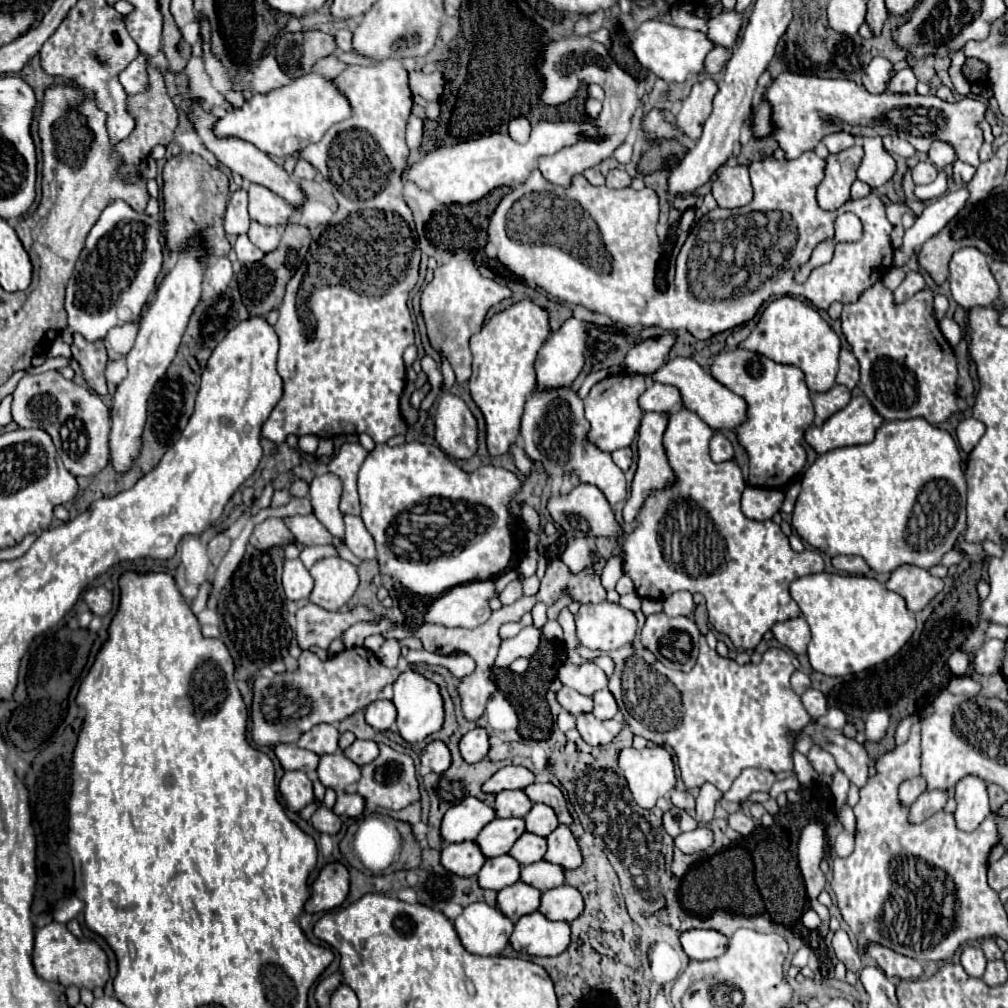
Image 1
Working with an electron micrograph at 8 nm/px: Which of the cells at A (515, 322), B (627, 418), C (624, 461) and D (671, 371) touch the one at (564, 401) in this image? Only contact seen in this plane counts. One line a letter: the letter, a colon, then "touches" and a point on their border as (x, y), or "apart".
A: touches (523, 413)
B: touches (588, 430)
C: touches (615, 463)
D: apart

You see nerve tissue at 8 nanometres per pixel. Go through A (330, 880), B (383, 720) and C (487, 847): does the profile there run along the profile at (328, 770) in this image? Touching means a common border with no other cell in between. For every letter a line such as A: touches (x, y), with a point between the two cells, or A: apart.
A: apart
B: apart
C: apart

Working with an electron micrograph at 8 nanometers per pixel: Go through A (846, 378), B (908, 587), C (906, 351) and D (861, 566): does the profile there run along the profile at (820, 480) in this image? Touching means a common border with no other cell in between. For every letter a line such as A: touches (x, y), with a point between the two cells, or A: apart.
A: apart
B: touches (909, 564)
C: touches (914, 417)
D: touches (856, 555)

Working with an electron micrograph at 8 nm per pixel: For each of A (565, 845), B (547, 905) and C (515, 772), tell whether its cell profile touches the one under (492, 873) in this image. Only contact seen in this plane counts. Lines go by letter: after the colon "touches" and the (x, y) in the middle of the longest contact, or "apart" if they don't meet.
A: apart
B: apart
C: apart

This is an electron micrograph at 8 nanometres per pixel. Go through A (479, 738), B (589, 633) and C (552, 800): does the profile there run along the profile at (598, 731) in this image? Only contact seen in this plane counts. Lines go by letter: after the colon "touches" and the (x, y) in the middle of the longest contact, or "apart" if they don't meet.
A: apart
B: apart
C: apart

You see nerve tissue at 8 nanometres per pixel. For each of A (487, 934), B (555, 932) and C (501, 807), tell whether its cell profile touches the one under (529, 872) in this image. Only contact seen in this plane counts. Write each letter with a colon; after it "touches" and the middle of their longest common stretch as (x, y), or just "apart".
A: apart
B: apart
C: apart

